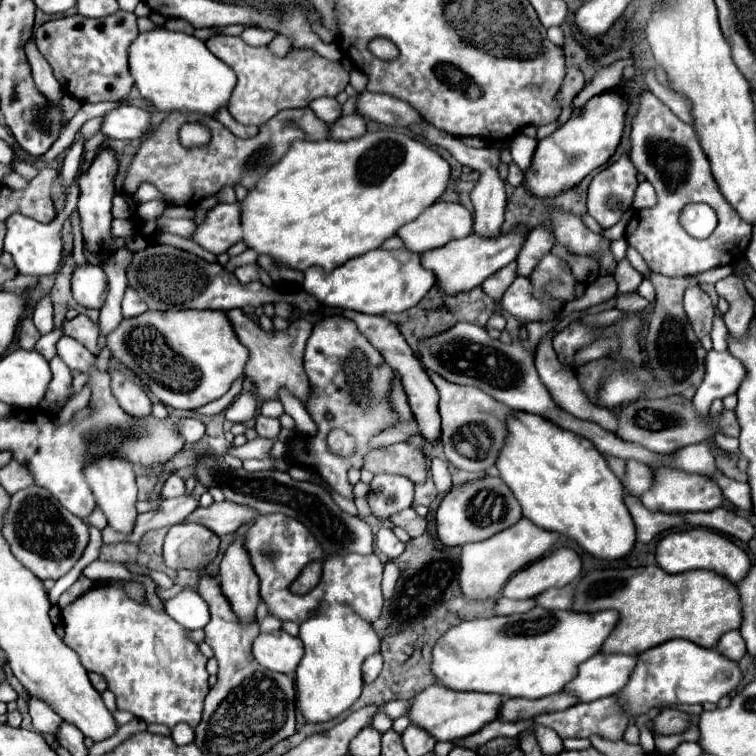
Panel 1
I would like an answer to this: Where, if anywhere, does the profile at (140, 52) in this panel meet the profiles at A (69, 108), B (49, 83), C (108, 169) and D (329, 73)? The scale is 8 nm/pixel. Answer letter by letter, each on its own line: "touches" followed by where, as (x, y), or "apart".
A: apart
B: apart
C: apart
D: touches (228, 67)

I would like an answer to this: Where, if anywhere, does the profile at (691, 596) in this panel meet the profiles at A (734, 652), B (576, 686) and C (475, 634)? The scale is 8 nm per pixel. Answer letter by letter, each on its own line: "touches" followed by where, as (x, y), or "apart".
A: touches (724, 633)
B: touches (617, 653)
C: touches (599, 611)

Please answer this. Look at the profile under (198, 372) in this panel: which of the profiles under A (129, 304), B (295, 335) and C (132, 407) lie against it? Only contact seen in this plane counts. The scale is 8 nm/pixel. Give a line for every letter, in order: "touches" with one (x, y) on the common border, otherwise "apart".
A: touches (135, 315)
B: touches (239, 341)
C: touches (138, 380)

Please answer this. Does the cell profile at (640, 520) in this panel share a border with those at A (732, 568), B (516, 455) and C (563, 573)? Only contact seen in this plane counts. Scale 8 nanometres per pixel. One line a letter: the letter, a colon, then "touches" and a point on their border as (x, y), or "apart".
A: touches (669, 530)
B: touches (631, 516)
C: apart

